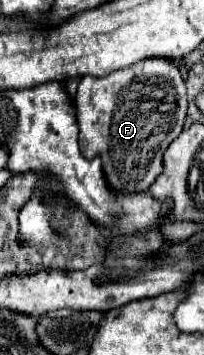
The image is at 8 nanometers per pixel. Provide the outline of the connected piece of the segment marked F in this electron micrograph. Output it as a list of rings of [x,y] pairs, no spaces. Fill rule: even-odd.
[[[144,59],[142,63],[130,65],[126,69],[114,71],[108,77],[82,77],[78,91],[76,91],[76,105],[78,105],[78,125],[80,125],[80,147],[82,147],[82,155],[86,159],[94,159],[96,155],[102,157],[102,165],[104,165],[104,173],[106,179],[110,183],[112,189],[116,189],[118,193],[136,193],[136,191],[148,191],[148,187],[154,183],[156,175],[162,171],[162,153],[168,149],[168,145],[182,133],[184,123],[186,123],[186,111],[188,111],[188,99],[186,99],[186,85],[184,85],[184,75],[178,67],[176,61],[172,59]]]

